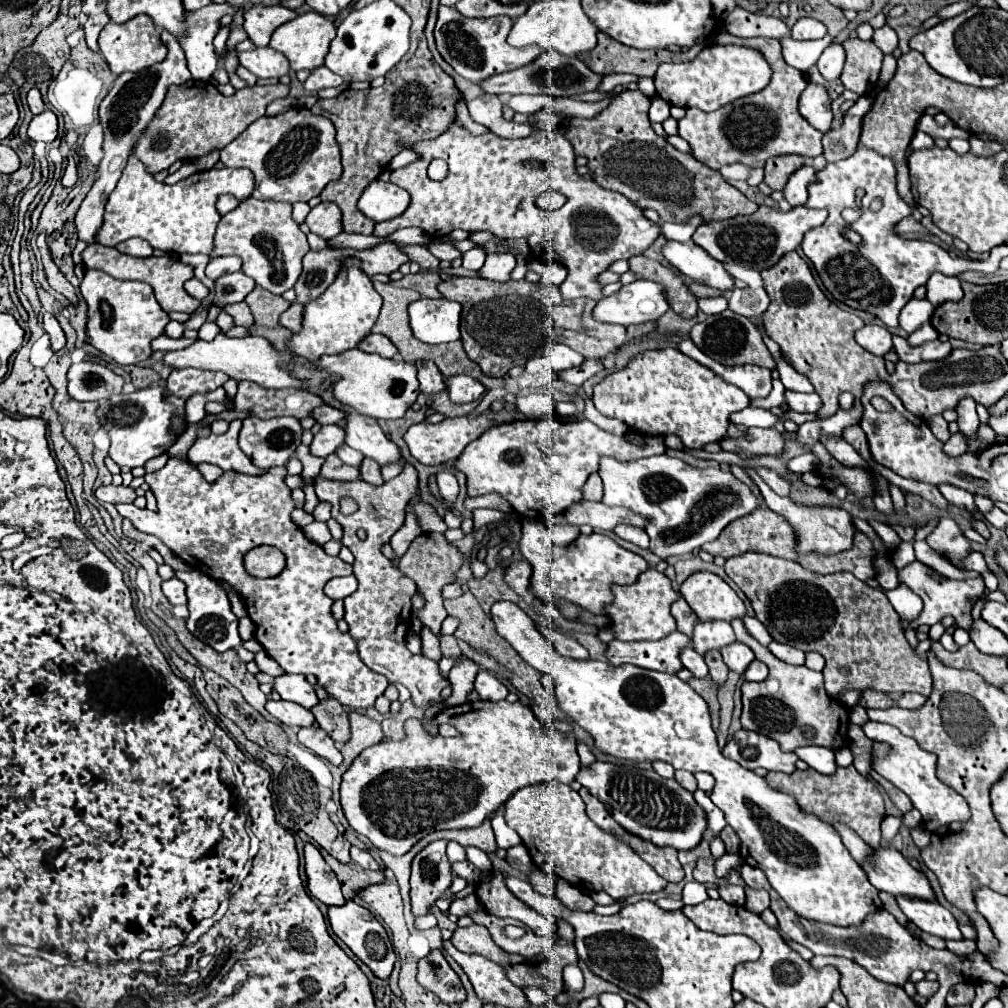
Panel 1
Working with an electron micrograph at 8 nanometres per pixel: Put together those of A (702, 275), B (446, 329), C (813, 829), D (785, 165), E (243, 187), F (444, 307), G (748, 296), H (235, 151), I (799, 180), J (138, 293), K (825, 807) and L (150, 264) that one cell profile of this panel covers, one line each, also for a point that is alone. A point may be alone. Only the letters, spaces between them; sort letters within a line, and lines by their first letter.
A
B F
C
D
E
G
H
I
J
K
L

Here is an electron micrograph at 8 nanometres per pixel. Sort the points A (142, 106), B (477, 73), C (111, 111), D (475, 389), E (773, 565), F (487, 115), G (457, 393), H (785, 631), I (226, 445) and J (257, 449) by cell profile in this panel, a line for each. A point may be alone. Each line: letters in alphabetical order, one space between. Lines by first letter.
A C
B
D G
E H
F
I
J

